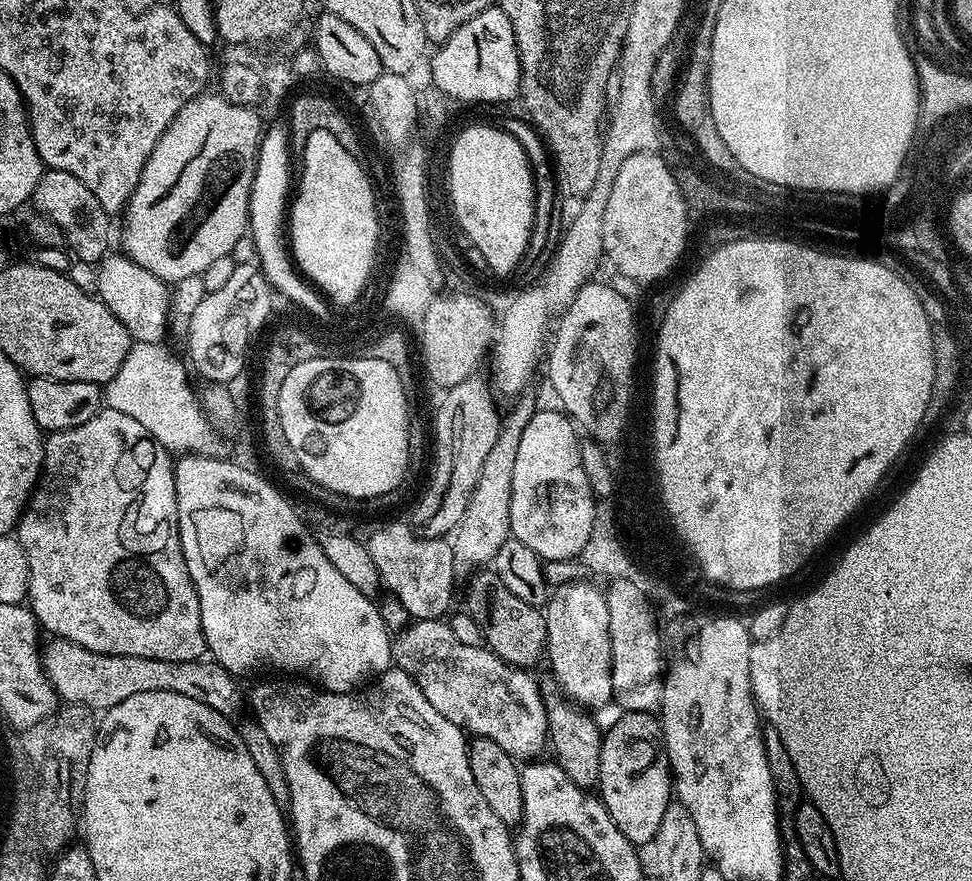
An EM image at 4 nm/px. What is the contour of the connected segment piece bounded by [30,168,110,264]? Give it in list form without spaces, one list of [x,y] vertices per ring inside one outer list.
[[[49,168],[42,174],[41,180],[34,186],[34,192],[30,199],[31,207],[39,215],[50,218],[58,230],[62,230],[64,243],[67,251],[71,253],[76,260],[81,260],[87,264],[96,264],[109,255],[108,248],[108,220],[110,214],[102,210],[98,198],[74,178],[74,174],[66,174],[62,170]]]

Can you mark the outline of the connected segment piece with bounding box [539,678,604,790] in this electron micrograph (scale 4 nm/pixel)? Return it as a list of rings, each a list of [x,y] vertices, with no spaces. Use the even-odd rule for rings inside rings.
[[[547,678],[539,681],[540,693],[544,699],[544,708],[548,712],[548,739],[550,752],[555,763],[562,770],[566,770],[566,776],[570,782],[577,784],[579,788],[595,789],[600,783],[600,767],[602,766],[602,728],[599,728],[591,720],[585,709],[575,705],[560,690],[560,685],[555,679]]]

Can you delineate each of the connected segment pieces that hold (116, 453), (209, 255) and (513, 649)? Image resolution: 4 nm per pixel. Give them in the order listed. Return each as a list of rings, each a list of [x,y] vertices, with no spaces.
[[[104,406],[100,413],[82,426],[70,430],[51,433],[44,442],[44,466],[40,469],[40,478],[20,515],[18,539],[22,550],[26,550],[28,559],[28,595],[27,607],[36,616],[36,623],[45,633],[53,637],[69,640],[86,650],[111,656],[141,656],[142,658],[166,658],[166,662],[186,662],[199,660],[205,655],[204,631],[202,630],[202,610],[198,602],[198,590],[190,578],[186,558],[180,541],[180,523],[178,522],[178,502],[176,501],[176,469],[173,457],[167,448],[159,442],[130,414]]]
[[[221,94],[195,96],[170,122],[154,146],[138,186],[124,207],[124,237],[120,244],[123,255],[130,257],[142,270],[150,270],[171,286],[182,278],[203,276],[206,266],[218,258],[232,255],[238,238],[250,228],[252,183],[256,181],[256,162],[262,139],[262,124],[255,107],[236,105]]]
[[[495,570],[477,571],[468,581],[468,593],[464,596],[468,603],[465,604],[466,611],[472,615],[474,622],[478,622],[485,645],[513,668],[535,669],[535,664],[545,659],[548,647],[543,611],[537,605],[522,602],[522,598],[510,594]]]

